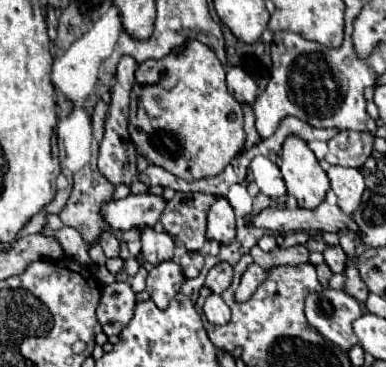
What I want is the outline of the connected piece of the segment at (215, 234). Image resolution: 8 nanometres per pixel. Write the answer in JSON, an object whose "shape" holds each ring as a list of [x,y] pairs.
{"shape":[[[216,198],[208,212],[206,238],[218,244],[230,244],[236,238],[236,218],[234,210],[226,198]]]}

